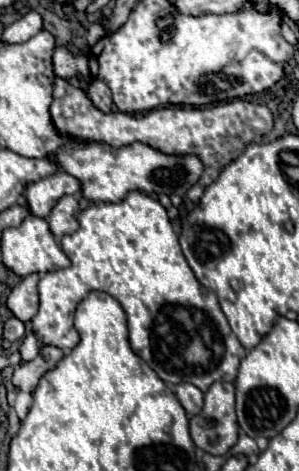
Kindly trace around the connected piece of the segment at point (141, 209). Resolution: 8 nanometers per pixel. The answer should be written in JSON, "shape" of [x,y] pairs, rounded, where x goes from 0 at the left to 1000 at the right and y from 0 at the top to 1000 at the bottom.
{"shape":[[[435,408],[395,433],[368,433],[368,429],[308,433],[268,454],[261,493],[211,503],[204,527],[231,546],[234,565],[147,582],[127,603],[134,658],[107,675],[107,701],[147,730],[194,735],[207,743],[241,743],[268,726],[268,713],[247,696],[254,650],[308,616],[341,616],[381,628],[408,645],[428,671],[441,743],[555,815],[635,811],[662,820],[676,832],[689,832],[689,824],[702,824],[702,815],[722,807],[742,807],[742,811],[789,807],[796,773],[809,756],[823,756],[823,743],[769,701],[763,679],[729,645],[729,628],[656,594],[642,569],[629,565],[602,531],[595,501],[575,488],[562,454],[528,425],[475,408]]]}

